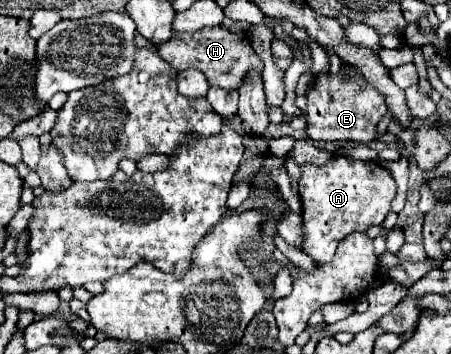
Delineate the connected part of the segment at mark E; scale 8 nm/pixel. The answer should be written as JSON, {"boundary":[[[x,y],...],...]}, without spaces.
{"boundary":[[[342,66],[342,70],[336,74],[328,72],[316,76],[312,88],[306,94],[306,100],[306,134],[318,142],[372,142],[376,138],[376,124],[386,114],[386,96],[362,76],[358,66]]]}

